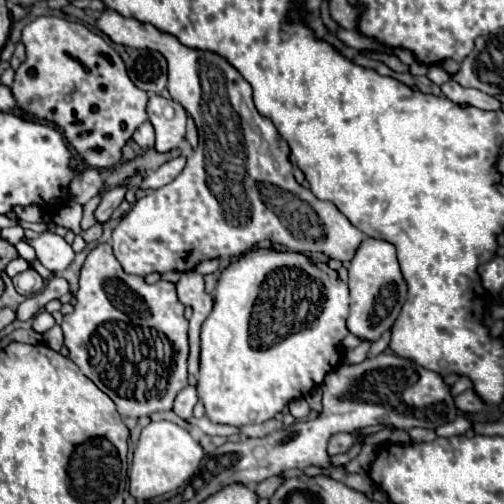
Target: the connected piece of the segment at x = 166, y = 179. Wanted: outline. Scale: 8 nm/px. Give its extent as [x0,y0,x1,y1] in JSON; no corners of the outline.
[141,156,187,190]

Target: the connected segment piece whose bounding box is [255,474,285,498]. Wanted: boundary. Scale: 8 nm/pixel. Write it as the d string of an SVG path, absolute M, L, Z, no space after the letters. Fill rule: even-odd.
M281 474L271 476L269 480L263 480L261 484L257 484L257 486L255 486L255 492L259 494L259 498L271 498L273 492L275 492L283 482L285 482L285 478L283 478Z

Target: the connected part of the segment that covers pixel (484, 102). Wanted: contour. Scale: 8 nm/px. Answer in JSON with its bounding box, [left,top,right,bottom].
[443,80,501,110]

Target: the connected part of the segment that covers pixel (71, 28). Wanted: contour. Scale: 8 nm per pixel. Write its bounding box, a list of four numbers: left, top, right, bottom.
[11,16,147,170]

